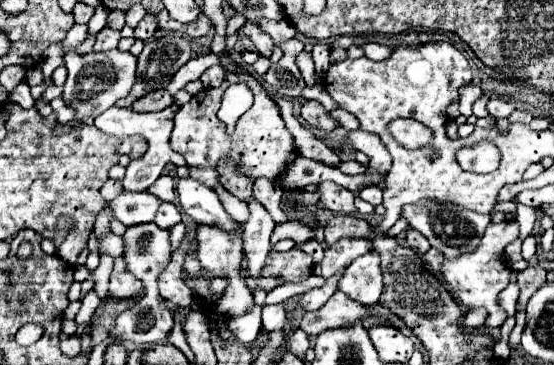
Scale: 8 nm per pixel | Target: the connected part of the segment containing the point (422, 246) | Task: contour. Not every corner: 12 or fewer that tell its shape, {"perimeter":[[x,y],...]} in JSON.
{"perimeter":[[407,232],[407,244],[417,254],[425,254],[431,248],[421,232]]}

